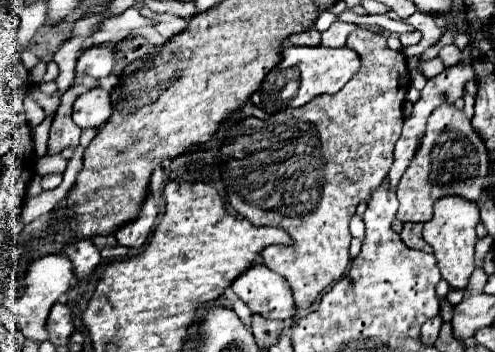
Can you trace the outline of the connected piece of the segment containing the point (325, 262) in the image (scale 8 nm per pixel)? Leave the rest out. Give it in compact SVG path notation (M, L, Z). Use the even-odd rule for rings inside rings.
M355 28L349 34L349 38L347 38L347 46L359 54L361 68L337 94L321 96L321 98L315 98L313 102L309 102L309 104L305 104L301 108L289 108L289 110L283 110L283 112L275 114L279 118L267 120L267 132L271 130L273 134L265 134L265 130L259 130L263 136L237 136L237 130L229 130L221 148L215 148L213 144L207 144L207 148L203 148L199 152L189 152L189 154L221 154L221 158L223 158L223 184L227 186L227 196L229 196L229 204L233 206L233 210L243 214L249 222L253 222L257 226L281 226L295 240L293 246L269 246L269 248L265 248L261 258L263 258L263 262L265 262L265 266L269 270L281 274L291 284L293 298L301 306L311 306L313 302L317 302L317 298L321 298L321 294L327 290L327 286L331 286L333 282L337 282L345 274L345 268L347 268L347 264L351 260L349 258L349 242L351 242L349 220L353 218L357 204L359 202L367 202L369 194L381 184L381 180L389 172L389 166L393 164L393 146L395 146L397 138L401 136L401 128L403 128L403 104L405 104L405 94L407 94L409 82L411 82L407 60L403 56L403 52L391 50L387 46L387 38L383 34L375 34L375 32L367 30L367 28Z

